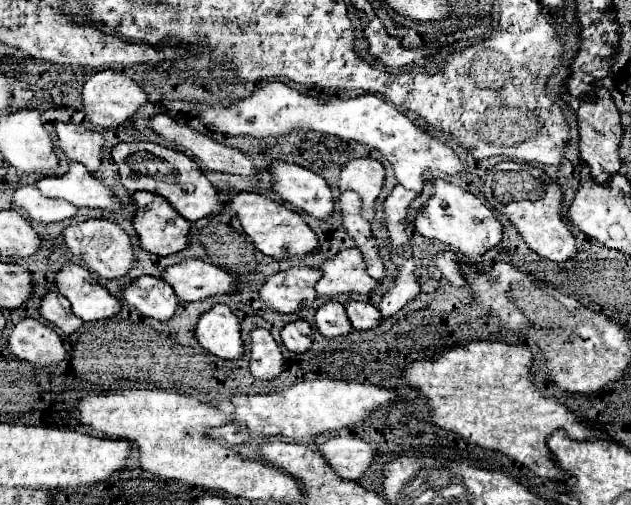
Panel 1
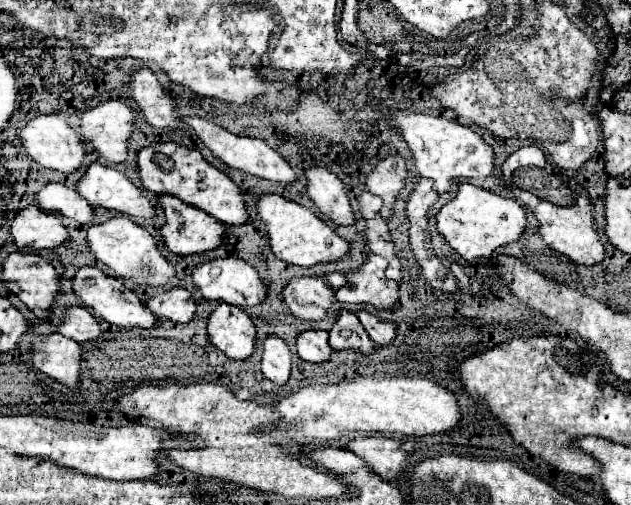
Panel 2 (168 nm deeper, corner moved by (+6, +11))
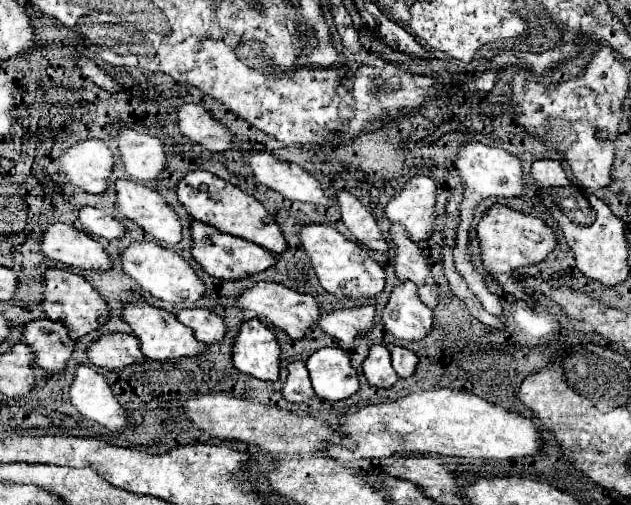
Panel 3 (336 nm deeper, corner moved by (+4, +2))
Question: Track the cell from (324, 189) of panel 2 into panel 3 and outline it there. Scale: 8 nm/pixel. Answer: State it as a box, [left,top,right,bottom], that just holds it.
[336,191,390,253]

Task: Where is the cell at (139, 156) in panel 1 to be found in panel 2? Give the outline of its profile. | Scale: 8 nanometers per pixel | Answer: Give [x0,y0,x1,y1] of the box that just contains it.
[136,142,248,224]

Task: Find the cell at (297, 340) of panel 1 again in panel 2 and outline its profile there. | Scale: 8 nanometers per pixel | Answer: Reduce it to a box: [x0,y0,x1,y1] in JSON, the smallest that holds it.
[296,330,332,362]

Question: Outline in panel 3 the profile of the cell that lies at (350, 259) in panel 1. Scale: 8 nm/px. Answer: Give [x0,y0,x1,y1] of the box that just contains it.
[380,283,434,341]

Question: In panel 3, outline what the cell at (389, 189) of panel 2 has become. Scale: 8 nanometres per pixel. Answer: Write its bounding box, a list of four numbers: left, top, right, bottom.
[386,175,436,243]

